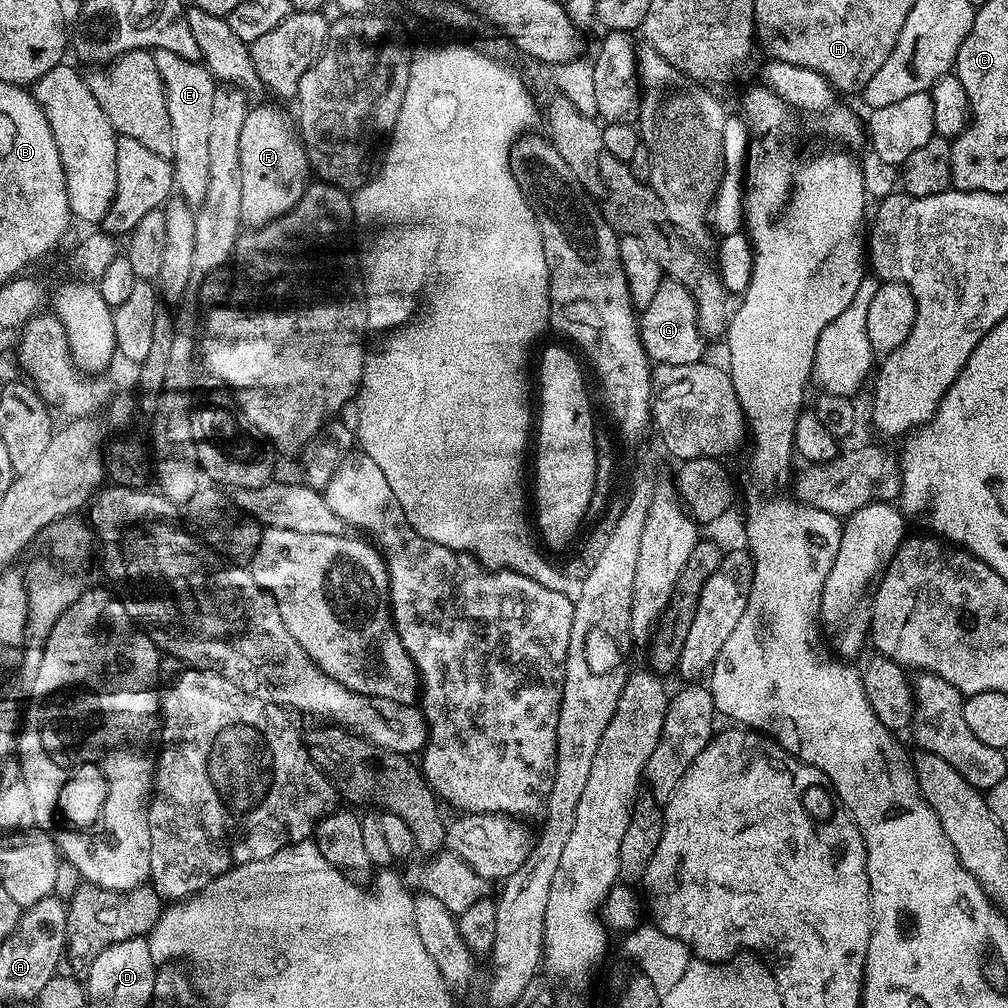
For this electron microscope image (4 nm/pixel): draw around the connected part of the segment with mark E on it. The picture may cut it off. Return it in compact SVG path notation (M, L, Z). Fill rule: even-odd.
M169 48L155 49L152 57L164 83L166 108L172 126L174 188L185 202L199 206L206 198L206 186L210 186L210 109L218 84L203 63L182 58Z

